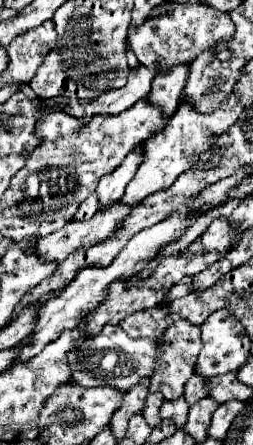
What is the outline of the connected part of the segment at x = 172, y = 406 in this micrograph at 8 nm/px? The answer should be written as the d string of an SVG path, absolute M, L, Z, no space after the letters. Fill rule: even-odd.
M181 397L177 401L165 401L163 407L161 407L161 417L163 419L173 419L175 425L177 425L177 429L183 429L185 421L187 421L187 411L189 411L189 405Z

